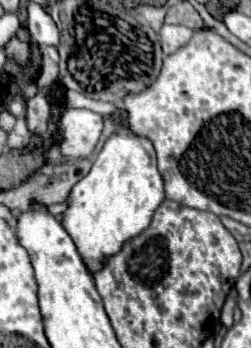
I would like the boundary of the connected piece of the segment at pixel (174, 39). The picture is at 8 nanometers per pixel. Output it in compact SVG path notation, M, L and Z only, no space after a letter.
M164 25L160 31L160 37L162 37L162 51L166 55L170 55L190 41L192 29L184 27L184 25Z

